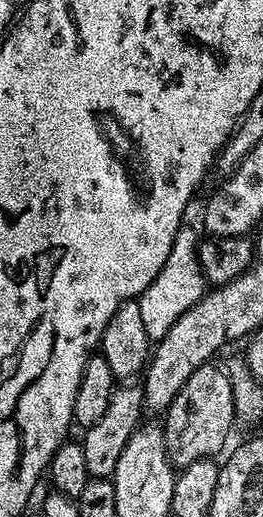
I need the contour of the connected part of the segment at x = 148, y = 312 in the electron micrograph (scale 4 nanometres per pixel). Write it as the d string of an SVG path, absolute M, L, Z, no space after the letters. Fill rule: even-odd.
M189 223L182 224L181 230L175 235L175 243L171 243L171 255L167 255L167 263L163 263L159 275L155 275L153 282L136 298L143 318L143 331L147 331L150 342L162 341L167 331L171 331L175 319L191 311L191 307L195 307L195 303L205 296L207 280L198 261L198 246L196 231Z

